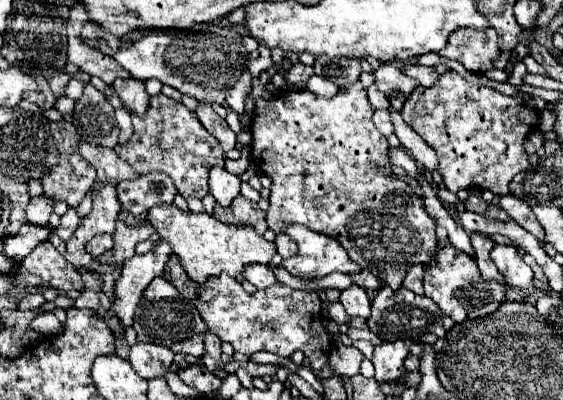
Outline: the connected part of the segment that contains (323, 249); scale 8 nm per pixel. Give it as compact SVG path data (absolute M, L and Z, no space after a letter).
M292 225L286 227L286 233L292 233L298 243L298 253L294 257L282 259L282 267L288 269L296 277L312 279L312 277L324 277L332 271L340 273L356 273L362 267L354 263L328 235L310 231L306 225Z

